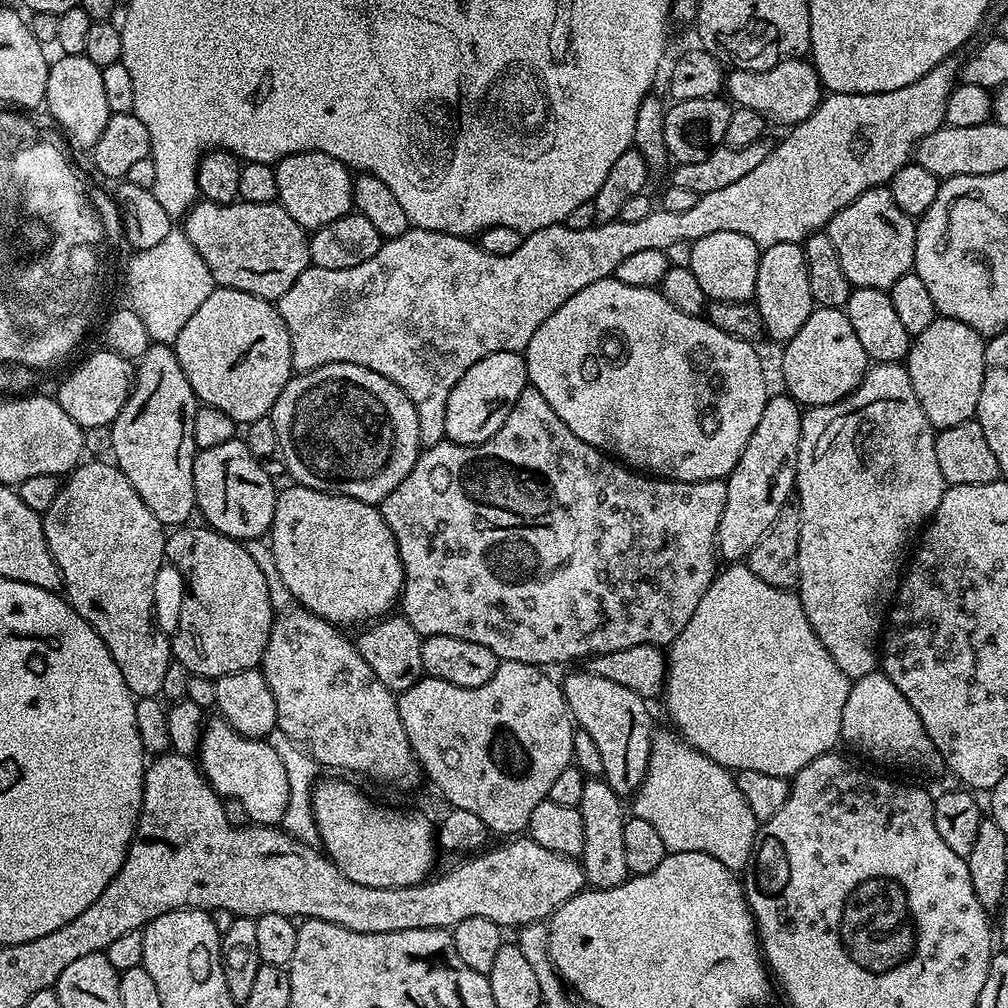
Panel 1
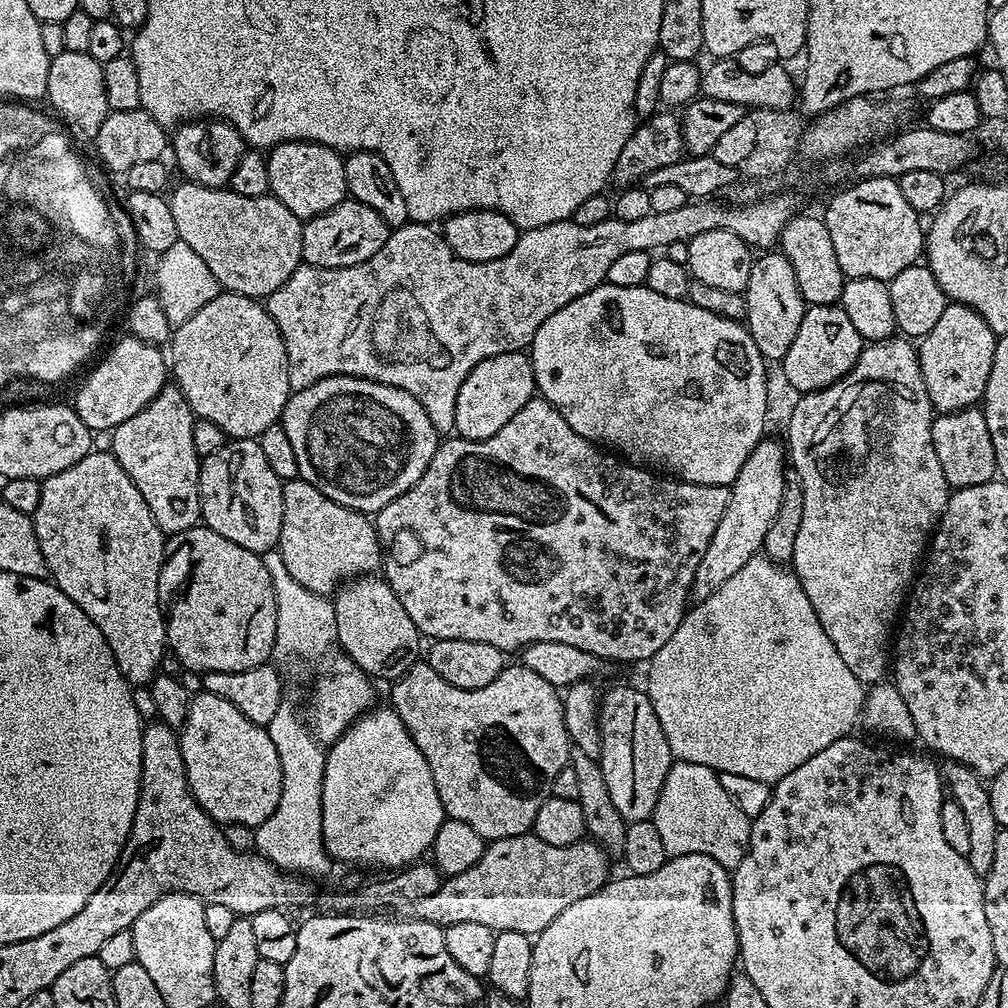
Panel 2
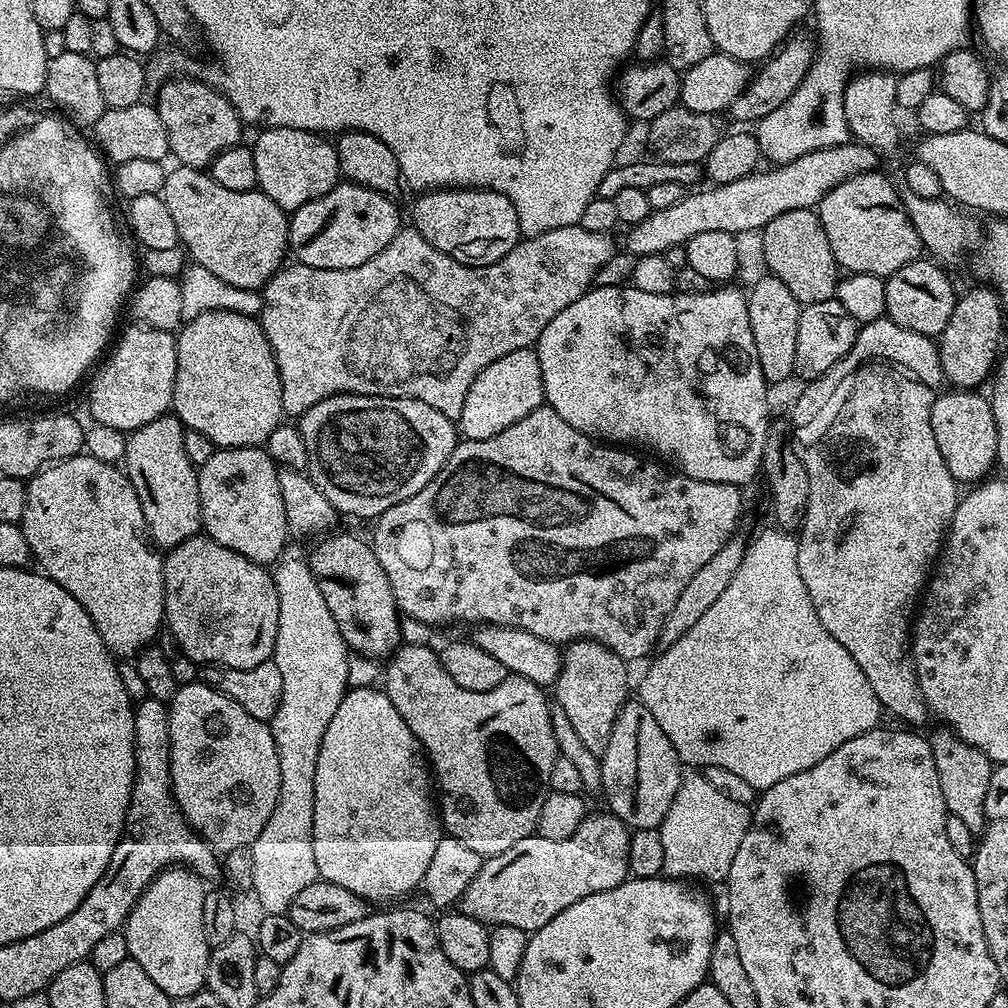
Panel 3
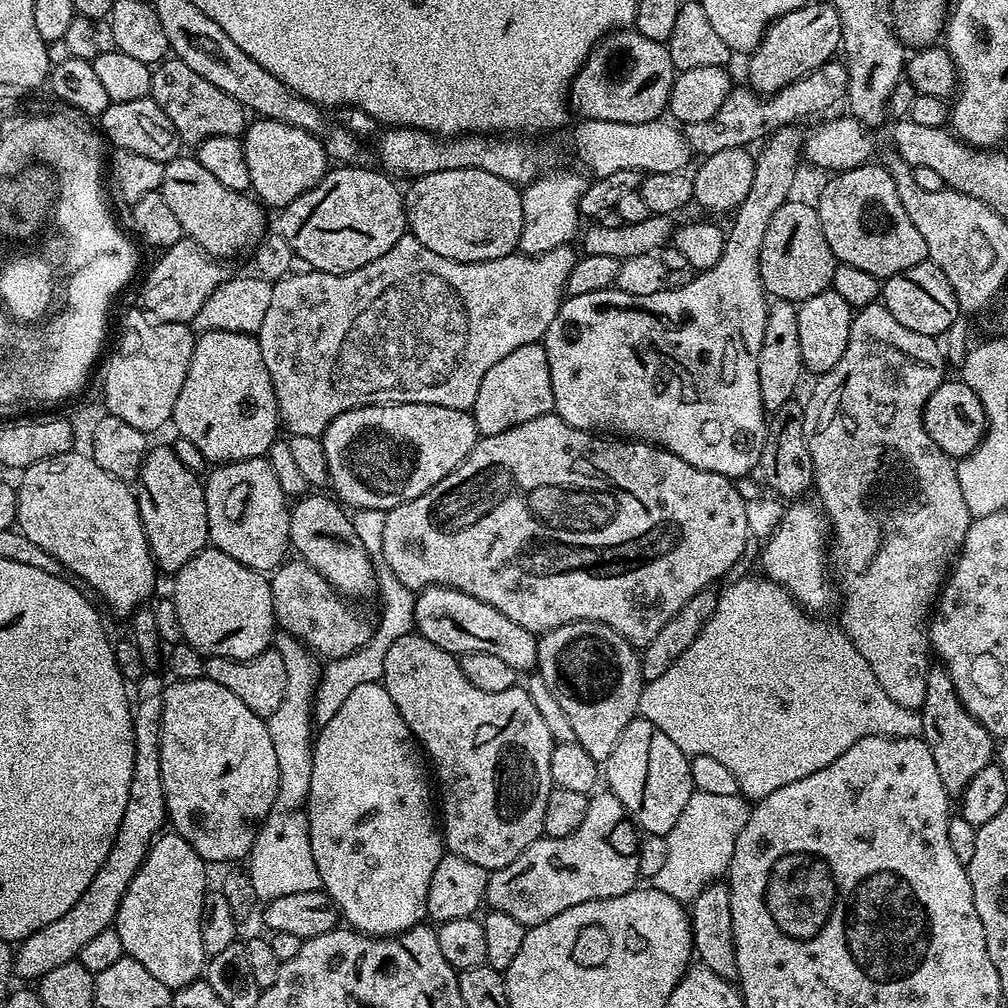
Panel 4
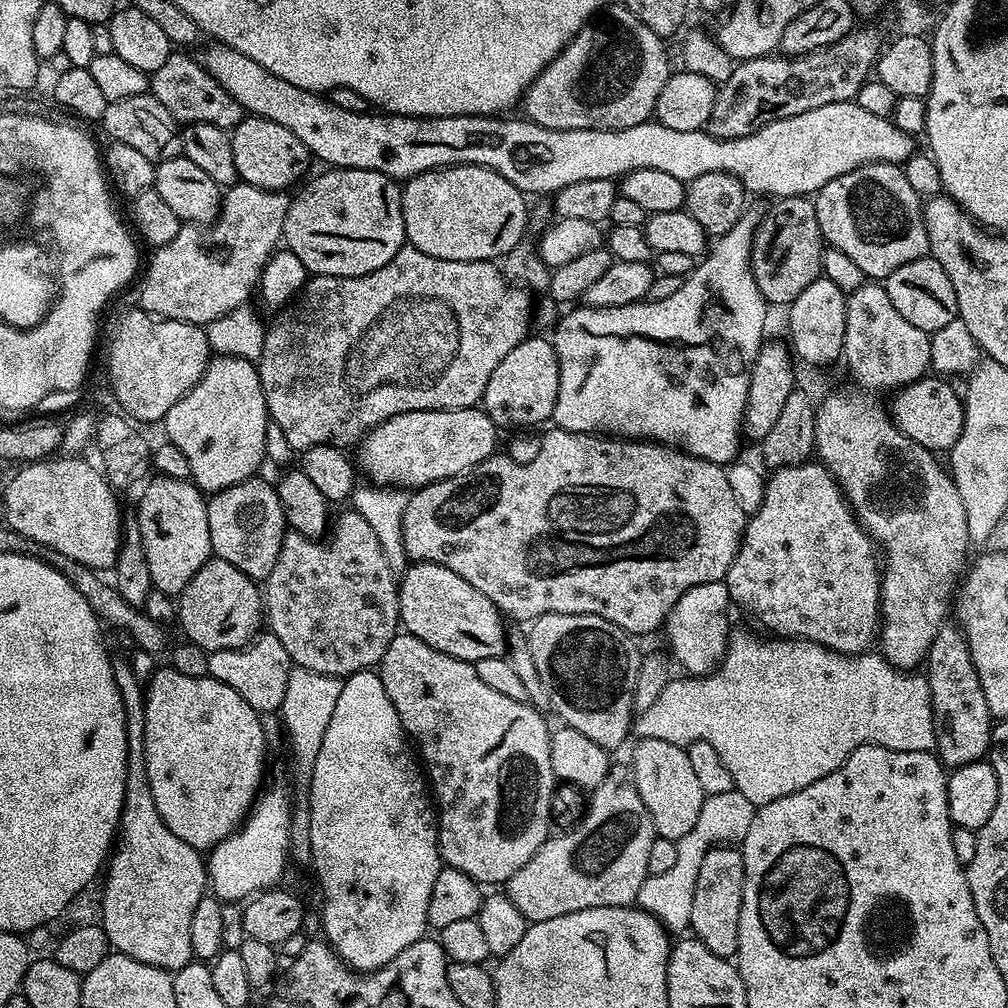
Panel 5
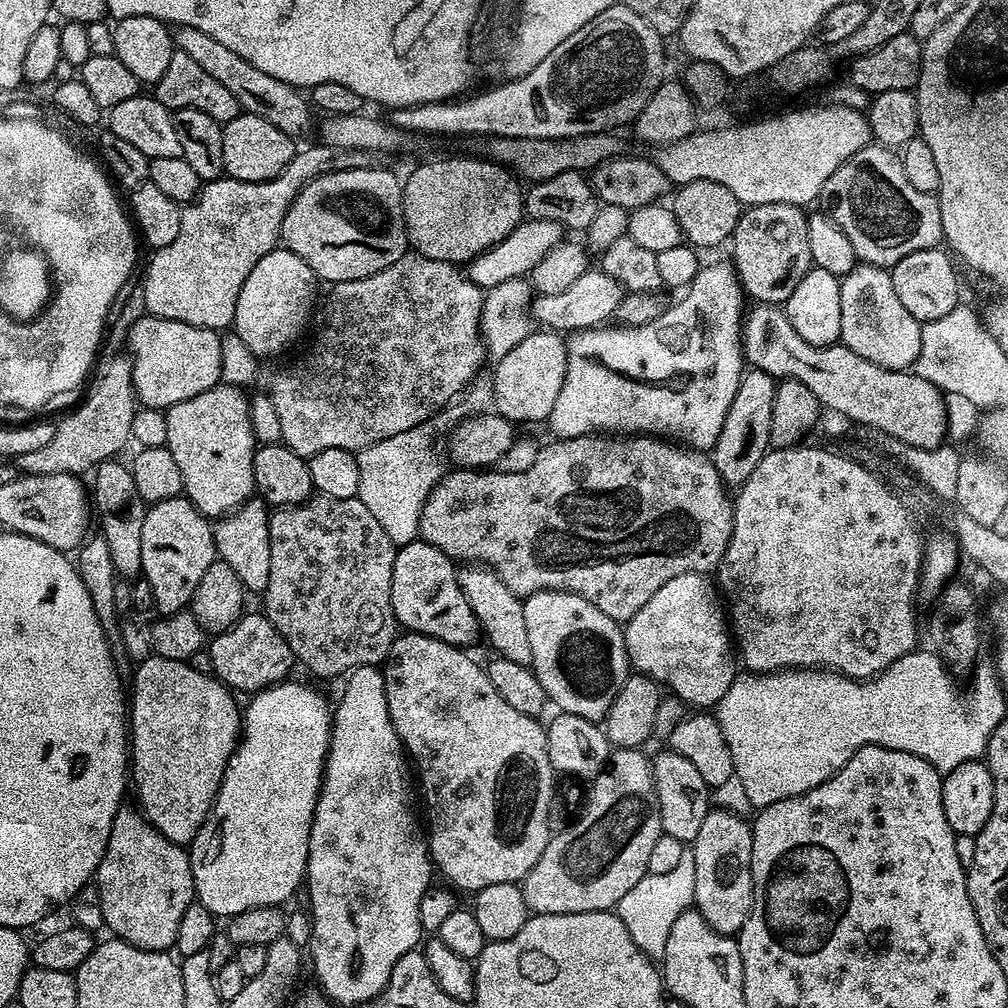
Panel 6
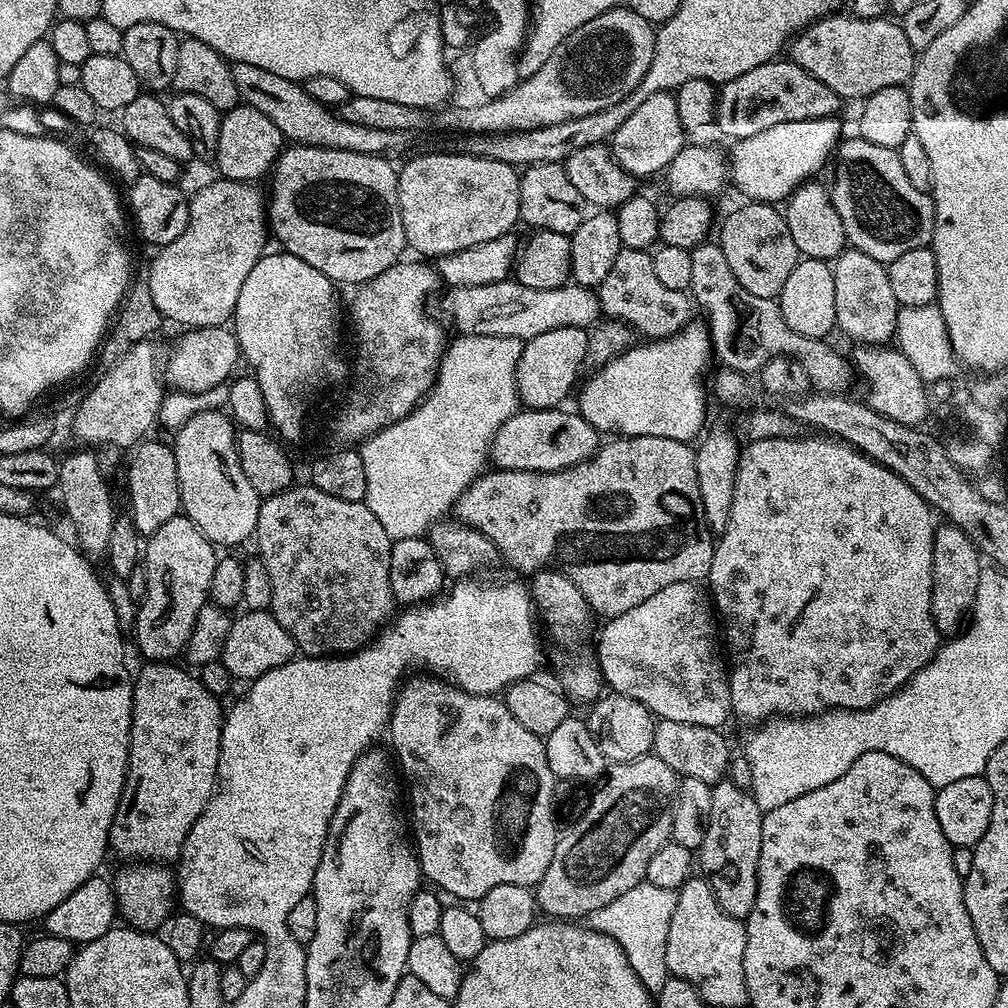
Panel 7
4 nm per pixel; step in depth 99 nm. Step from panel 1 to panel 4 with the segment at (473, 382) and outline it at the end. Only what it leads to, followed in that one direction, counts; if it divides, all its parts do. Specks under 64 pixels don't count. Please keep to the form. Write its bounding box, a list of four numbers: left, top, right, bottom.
[470,343,554,436]

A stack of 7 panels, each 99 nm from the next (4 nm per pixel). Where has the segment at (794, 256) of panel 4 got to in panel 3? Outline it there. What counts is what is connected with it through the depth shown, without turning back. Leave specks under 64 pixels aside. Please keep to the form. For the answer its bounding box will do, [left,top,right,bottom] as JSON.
[760,208,838,306]

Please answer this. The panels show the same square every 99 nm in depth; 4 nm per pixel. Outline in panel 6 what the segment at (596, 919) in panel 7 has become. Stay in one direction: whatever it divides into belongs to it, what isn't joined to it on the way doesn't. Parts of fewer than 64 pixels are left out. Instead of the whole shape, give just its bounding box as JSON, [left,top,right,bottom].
[615,850,694,962]

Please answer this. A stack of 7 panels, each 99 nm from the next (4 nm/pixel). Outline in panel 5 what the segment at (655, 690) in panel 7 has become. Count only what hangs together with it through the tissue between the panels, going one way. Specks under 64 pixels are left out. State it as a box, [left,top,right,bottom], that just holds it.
[662,580,730,676]

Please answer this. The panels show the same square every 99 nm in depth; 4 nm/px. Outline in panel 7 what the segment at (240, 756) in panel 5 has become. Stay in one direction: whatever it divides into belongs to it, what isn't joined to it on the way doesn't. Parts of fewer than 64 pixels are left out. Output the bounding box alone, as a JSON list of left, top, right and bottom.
[108,662,225,862]

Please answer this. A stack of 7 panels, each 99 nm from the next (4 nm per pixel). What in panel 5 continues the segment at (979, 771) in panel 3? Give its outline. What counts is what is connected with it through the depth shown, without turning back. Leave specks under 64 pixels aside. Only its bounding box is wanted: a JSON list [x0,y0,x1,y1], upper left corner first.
[926,622,994,769]

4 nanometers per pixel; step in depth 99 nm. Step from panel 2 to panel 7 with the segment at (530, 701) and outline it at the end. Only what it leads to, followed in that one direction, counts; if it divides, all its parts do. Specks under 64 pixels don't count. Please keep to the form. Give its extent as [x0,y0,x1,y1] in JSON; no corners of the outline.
[390,674,558,902]

